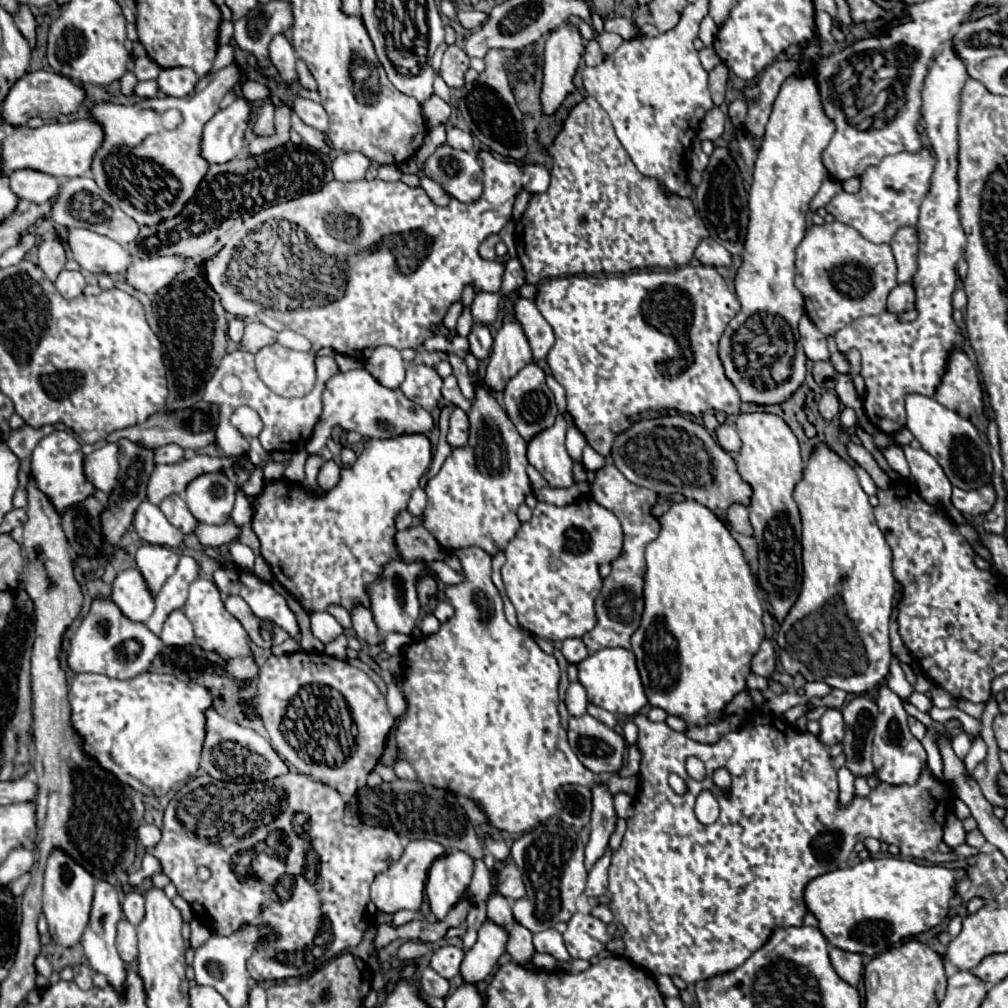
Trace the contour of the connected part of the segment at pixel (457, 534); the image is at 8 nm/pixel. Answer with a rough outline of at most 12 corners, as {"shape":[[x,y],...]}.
{"shape":[[479,384],[469,442],[425,486],[445,548],[505,550],[531,494],[527,442]]}

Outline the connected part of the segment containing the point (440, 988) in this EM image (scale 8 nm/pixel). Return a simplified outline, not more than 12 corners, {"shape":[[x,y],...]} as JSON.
{"shape":[[435,970],[421,972],[421,988],[429,996],[445,998],[449,980]]}

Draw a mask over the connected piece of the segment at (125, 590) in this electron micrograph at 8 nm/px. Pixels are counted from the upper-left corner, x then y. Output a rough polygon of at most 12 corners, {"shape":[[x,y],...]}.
{"shape":[[137,568],[113,580],[111,598],[135,622],[147,622],[155,600]]}

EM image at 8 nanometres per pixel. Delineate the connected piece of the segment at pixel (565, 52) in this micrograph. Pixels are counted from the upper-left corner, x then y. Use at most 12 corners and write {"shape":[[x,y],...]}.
{"shape":[[573,24],[545,42],[541,112],[553,116],[575,92],[585,52]]}

